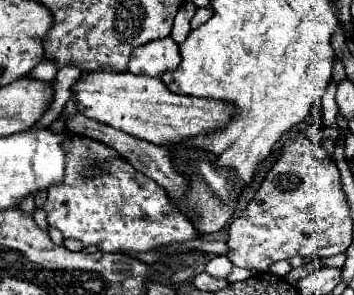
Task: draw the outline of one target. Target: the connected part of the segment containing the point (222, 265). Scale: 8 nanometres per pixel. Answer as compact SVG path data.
M215 256L213 260L207 262L207 274L213 278L227 278L233 268L235 266L227 256Z

